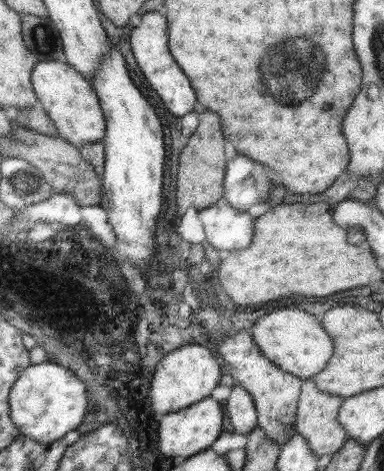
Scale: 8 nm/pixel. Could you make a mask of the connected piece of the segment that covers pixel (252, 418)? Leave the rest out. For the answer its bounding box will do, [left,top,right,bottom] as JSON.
[223,384,256,435]

